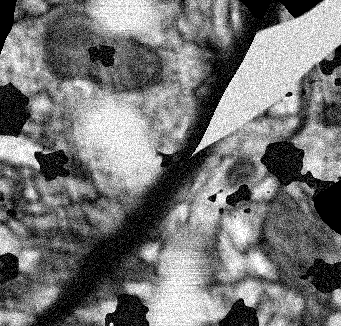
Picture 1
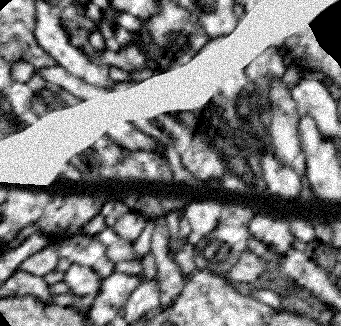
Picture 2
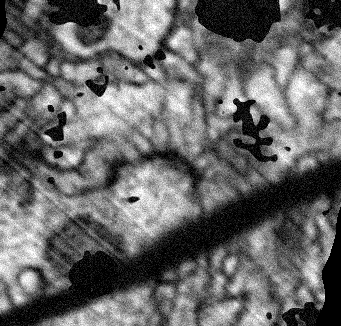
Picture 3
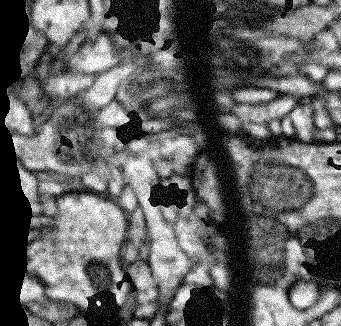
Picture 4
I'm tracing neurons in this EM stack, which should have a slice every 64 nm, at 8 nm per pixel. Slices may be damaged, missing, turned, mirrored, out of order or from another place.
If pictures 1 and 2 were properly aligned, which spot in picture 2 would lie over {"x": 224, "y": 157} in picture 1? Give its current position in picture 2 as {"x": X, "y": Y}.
{"x": 188, "y": 237}

